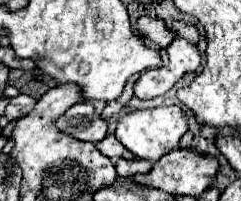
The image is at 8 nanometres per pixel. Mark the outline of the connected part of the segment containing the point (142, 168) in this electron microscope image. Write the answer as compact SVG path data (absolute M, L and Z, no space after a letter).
M116 160L116 172L120 178L132 178L134 174L146 174L154 164L144 160Z

